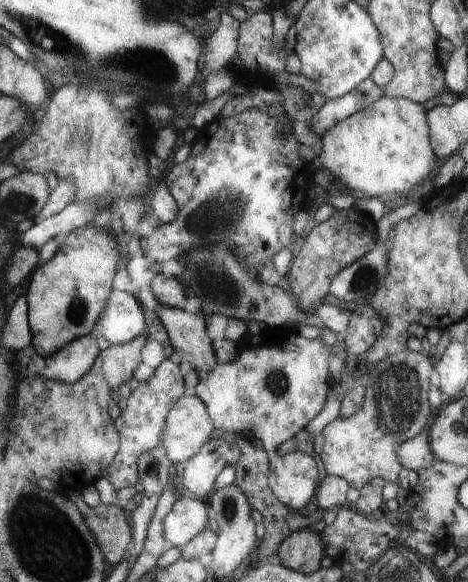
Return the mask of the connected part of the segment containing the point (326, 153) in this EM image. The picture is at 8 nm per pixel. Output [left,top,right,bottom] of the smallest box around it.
[313,96,439,197]

